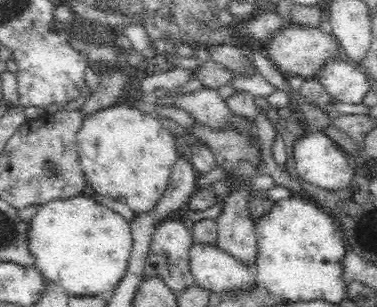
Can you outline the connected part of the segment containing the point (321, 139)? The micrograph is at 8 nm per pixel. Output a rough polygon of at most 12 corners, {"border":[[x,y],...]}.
{"border":[[321,131],[297,138],[307,186],[339,190],[355,174],[348,152]]}

